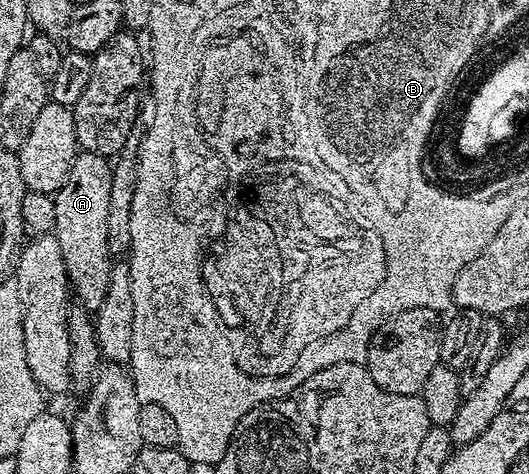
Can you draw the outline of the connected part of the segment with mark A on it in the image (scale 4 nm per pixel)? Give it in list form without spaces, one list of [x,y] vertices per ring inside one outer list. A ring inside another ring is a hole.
[[[77,152],[74,163],[66,175],[64,185],[54,194],[56,206],[54,207],[54,230],[58,239],[58,247],[62,247],[62,263],[66,263],[66,275],[71,292],[78,300],[79,308],[95,311],[102,307],[106,299],[106,291],[110,287],[110,275],[114,257],[108,252],[107,247],[107,212],[111,197],[111,181],[113,162],[102,155]]]

